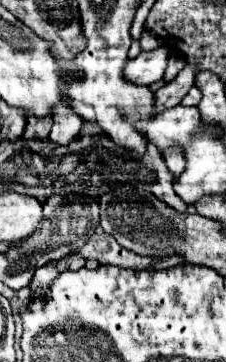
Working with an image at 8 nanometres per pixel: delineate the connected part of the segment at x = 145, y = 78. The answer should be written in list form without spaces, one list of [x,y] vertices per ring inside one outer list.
[[[163,46],[151,52],[141,52],[137,58],[127,62],[127,68],[123,68],[123,78],[143,86],[159,82],[167,68],[167,60],[169,60],[169,50]]]

